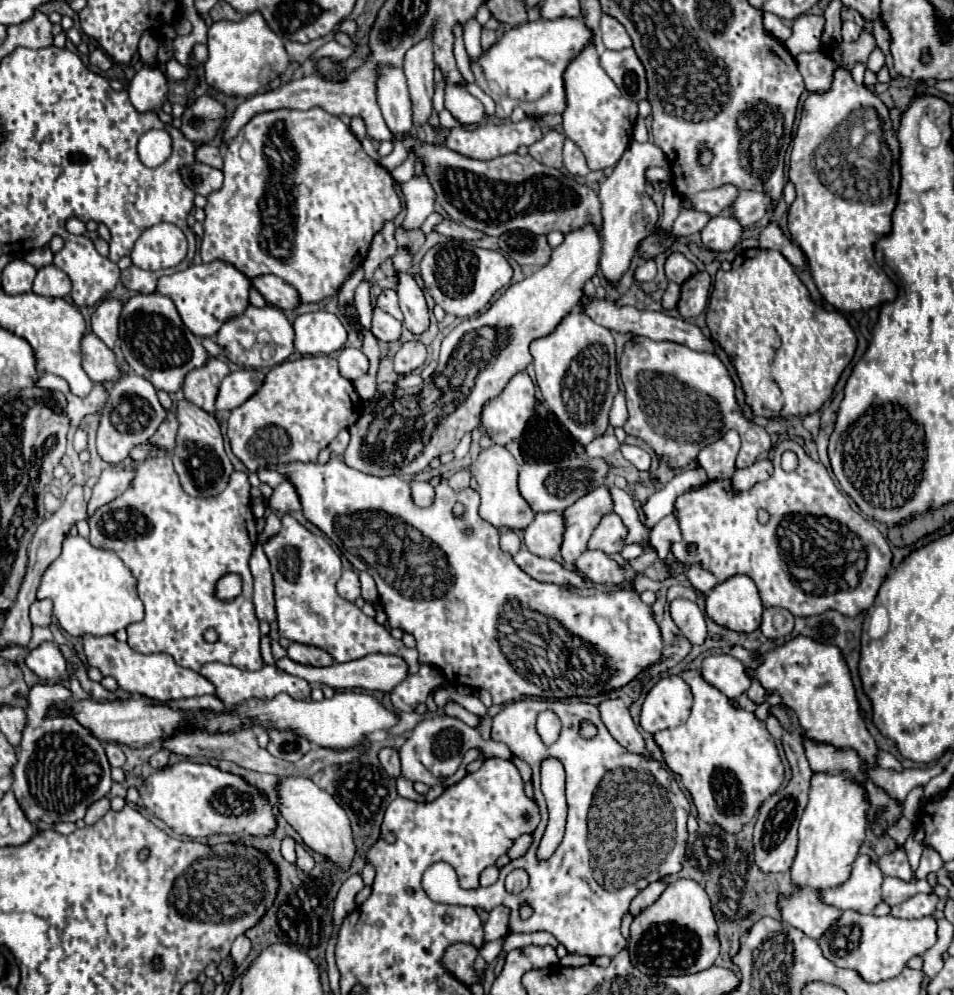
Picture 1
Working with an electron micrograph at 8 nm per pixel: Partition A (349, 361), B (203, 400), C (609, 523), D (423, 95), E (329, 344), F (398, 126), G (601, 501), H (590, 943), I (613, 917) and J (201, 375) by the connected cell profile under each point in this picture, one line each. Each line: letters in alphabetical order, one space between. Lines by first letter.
A
B J
C
D
E
F
G
H I

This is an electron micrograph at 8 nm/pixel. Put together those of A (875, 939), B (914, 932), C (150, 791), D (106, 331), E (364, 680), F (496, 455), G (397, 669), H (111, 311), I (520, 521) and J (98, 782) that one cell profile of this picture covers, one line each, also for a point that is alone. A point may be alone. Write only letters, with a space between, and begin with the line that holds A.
A B
C
D H
E G
F I
J

